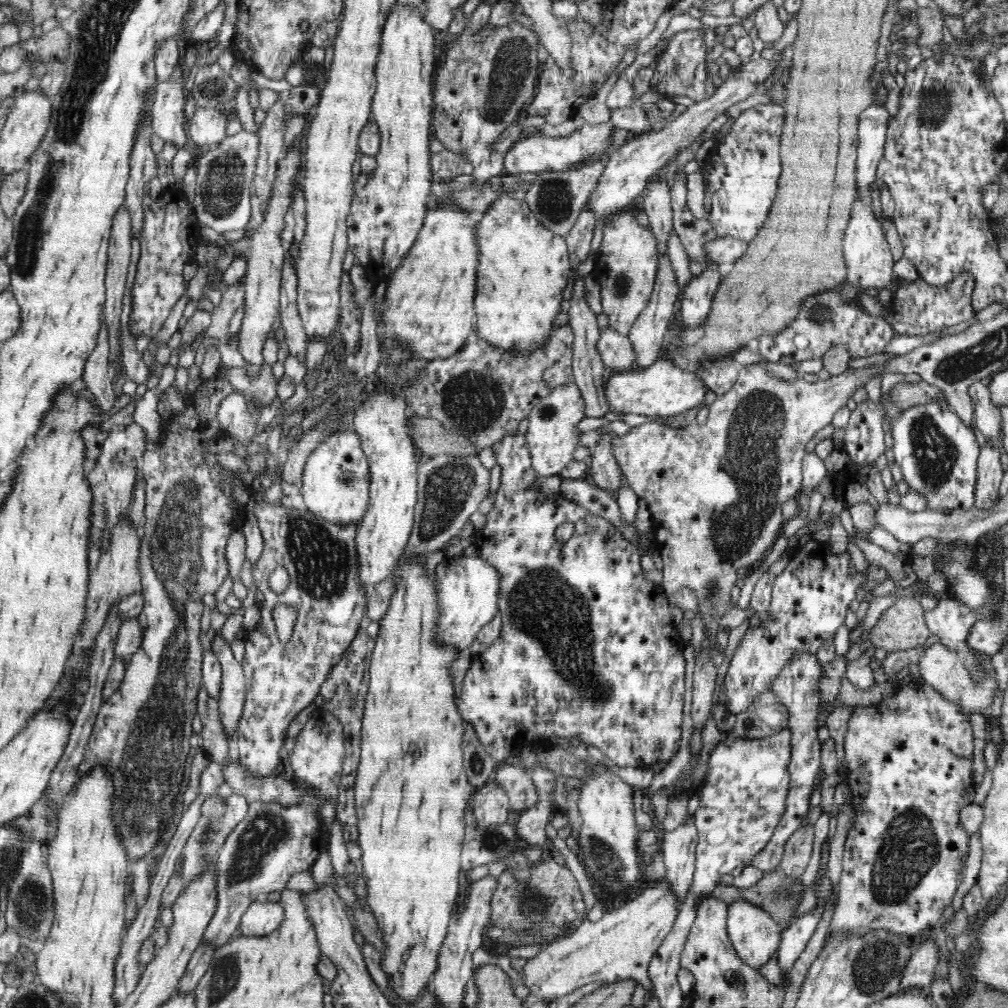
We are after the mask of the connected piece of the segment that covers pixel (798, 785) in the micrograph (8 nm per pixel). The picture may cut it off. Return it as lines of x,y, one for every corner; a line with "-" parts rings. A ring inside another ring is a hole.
796,651
791,659
783,664
778,676
770,683
769,692
773,692
779,702
783,704
789,715
788,727
791,732
791,759
789,762
789,775
790,775
790,790
786,796
786,810
778,822
776,831
773,833
770,843
759,853
754,861
751,861
750,866
758,868
762,873
766,874
776,870
782,856
784,856
784,846
788,842
788,838
801,829
801,824
805,820
806,814
810,804
810,796
815,789
816,775
819,773
821,767
821,748
822,743
818,739
818,729
821,725
823,715
829,713
836,708
845,706
840,698
836,697
829,703
822,705
820,699
820,678
824,674
824,667
818,661
816,654
806,653
804,651

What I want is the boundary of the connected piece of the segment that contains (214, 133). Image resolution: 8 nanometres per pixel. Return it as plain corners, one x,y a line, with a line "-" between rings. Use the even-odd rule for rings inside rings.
197,107
188,124
188,136
191,145
209,147
226,138
228,119
223,111
214,107

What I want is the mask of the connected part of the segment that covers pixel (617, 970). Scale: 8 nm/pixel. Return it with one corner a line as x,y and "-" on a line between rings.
666,879
660,883
653,883
646,888
637,898
628,901
622,908
607,912
604,917
596,922
589,921
588,917
580,922
567,936
542,949
533,958
526,962
522,968
522,986
530,990
528,1001
533,999
550,1001
554,998
562,998
574,990
586,986
592,982
612,984
617,981
631,979
642,985
647,996
652,994
652,984
648,973
649,962
662,941
668,936
674,921
677,919
679,908
678,897
672,893
672,889
666,883

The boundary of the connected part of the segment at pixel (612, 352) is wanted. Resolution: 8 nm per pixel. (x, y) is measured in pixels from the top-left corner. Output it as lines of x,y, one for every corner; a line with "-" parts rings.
609,326
600,331
597,348
603,364
610,371
631,370
635,361
635,351
628,335
623,335

